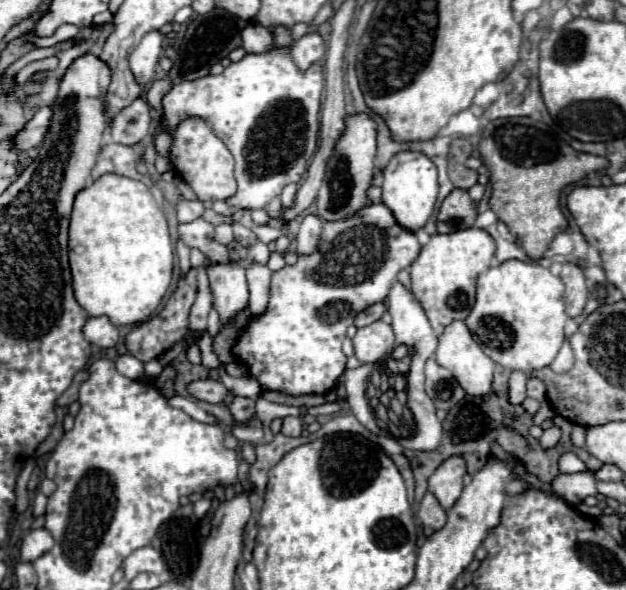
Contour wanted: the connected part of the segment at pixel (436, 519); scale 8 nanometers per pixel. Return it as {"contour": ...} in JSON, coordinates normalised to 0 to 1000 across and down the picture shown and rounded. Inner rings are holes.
{"contour":[[[679,836],[673,853],[669,853],[669,883],[673,883],[673,893],[676,893],[676,903],[685,910],[692,907],[695,900],[701,900],[708,890],[711,890],[711,863],[701,856],[698,842],[692,836]]]}

